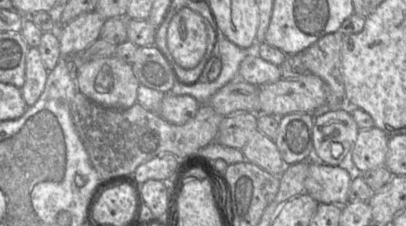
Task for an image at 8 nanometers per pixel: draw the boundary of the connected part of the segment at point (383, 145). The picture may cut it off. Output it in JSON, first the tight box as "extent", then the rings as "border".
{"extent":[352,127,389,171],"border":[[[378,127],[360,130],[352,148],[352,160],[361,171],[385,165],[389,136]]]}

